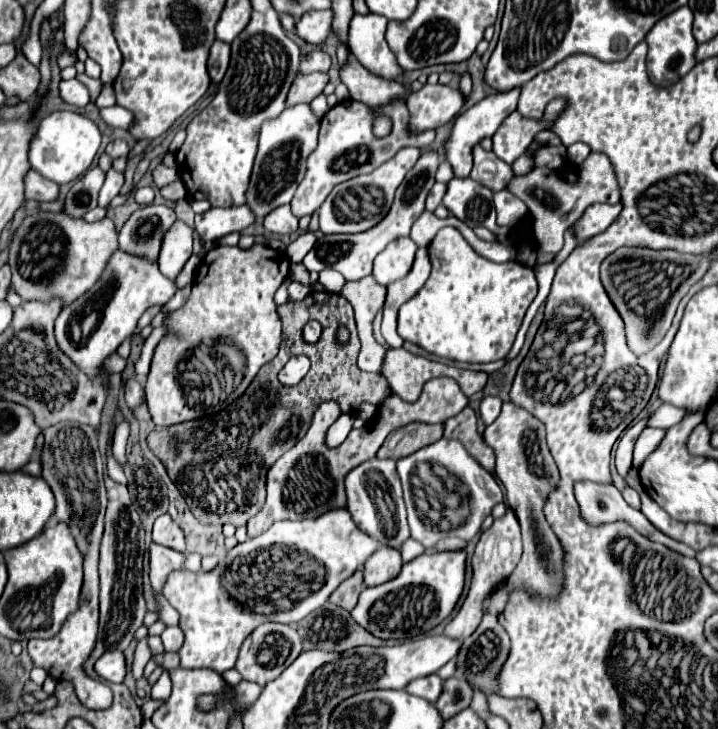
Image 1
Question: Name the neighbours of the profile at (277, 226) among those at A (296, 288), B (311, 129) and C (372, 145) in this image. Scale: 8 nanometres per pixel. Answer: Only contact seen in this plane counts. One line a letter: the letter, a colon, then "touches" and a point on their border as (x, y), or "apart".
A: apart
B: touches (274, 209)
C: touches (293, 213)

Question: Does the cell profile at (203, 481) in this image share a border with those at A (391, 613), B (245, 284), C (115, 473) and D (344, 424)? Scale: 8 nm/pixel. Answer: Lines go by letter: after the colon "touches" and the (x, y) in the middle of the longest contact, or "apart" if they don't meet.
A: apart
B: touches (245, 388)
C: apart
D: touches (349, 413)

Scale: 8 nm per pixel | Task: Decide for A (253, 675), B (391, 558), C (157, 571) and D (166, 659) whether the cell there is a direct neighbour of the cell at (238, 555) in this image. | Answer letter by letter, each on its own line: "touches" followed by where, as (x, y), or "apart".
A: touches (253, 630)
B: touches (371, 556)
C: touches (167, 577)
D: touches (179, 659)

